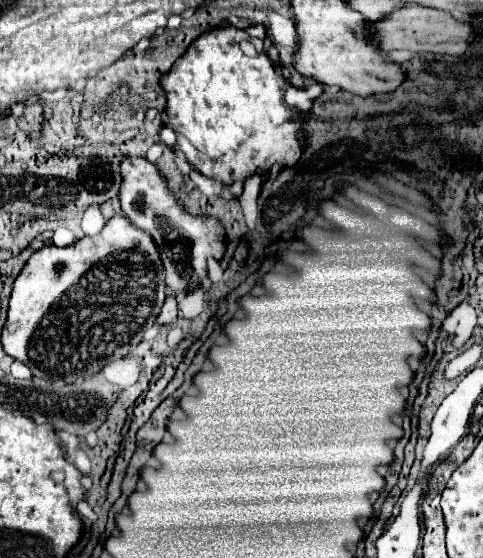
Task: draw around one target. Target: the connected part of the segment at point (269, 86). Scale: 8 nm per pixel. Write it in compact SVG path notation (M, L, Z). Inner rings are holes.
M236 27L206 31L174 63L172 71L162 77L162 87L168 97L168 127L174 129L182 153L202 175L216 179L222 185L232 185L236 181L244 183L246 177L252 177L258 171L260 175L268 175L274 163L280 165L280 169L292 167L306 147L306 131L298 125L300 113L284 103L286 79L266 55L254 59L244 55L240 49L242 39L250 39L250 35Z

